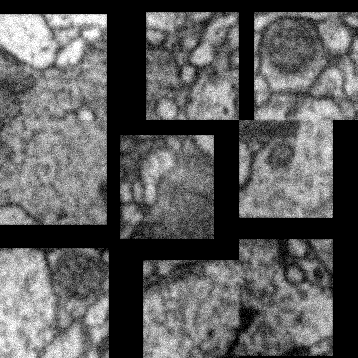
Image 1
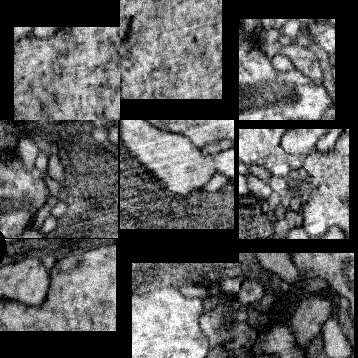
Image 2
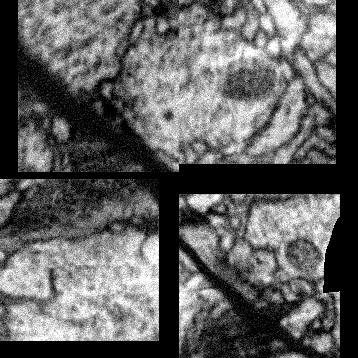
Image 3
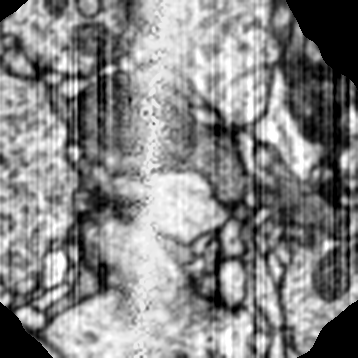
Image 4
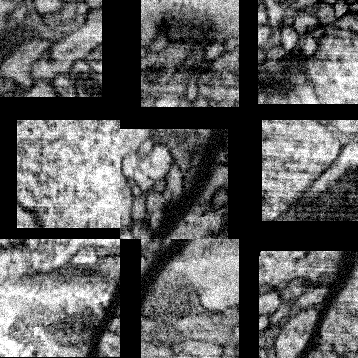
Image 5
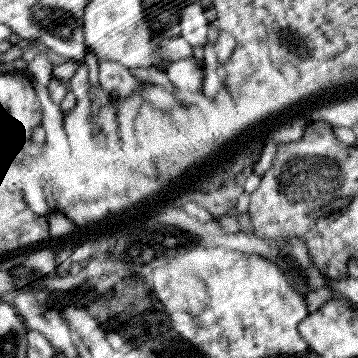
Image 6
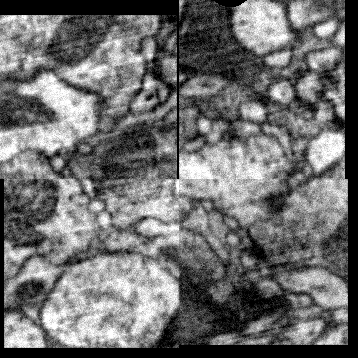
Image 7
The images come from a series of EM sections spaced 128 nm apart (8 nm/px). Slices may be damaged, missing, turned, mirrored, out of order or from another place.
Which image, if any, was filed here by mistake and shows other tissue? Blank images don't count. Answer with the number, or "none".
none

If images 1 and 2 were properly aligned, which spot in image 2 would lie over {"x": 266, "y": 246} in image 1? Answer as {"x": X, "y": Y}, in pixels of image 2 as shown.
{"x": 254, "y": 32}

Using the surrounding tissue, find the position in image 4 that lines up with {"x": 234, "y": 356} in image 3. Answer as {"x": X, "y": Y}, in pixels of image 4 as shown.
{"x": 329, "y": 91}

